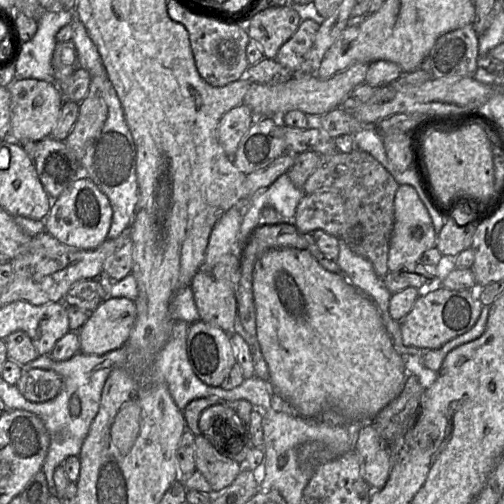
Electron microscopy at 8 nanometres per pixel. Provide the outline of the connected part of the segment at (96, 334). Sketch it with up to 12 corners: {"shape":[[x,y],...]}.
{"shape":[[109,298],[77,331],[80,351],[123,347],[136,320],[128,298]]}

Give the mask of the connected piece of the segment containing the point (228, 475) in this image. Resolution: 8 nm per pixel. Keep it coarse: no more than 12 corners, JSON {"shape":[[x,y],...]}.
{"shape":[[195,437],[196,470],[213,493],[227,488],[244,465]]}

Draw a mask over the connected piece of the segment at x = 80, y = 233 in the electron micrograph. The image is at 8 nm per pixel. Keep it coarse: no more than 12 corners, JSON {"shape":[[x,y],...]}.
{"shape":[[81,175],[52,200],[45,231],[92,250],[107,239],[106,195]]}

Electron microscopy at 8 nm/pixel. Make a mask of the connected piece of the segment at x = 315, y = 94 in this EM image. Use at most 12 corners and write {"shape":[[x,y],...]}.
{"shape":[[369,65],[329,79],[252,82],[243,104],[256,118],[291,110],[323,116],[365,82]]}

